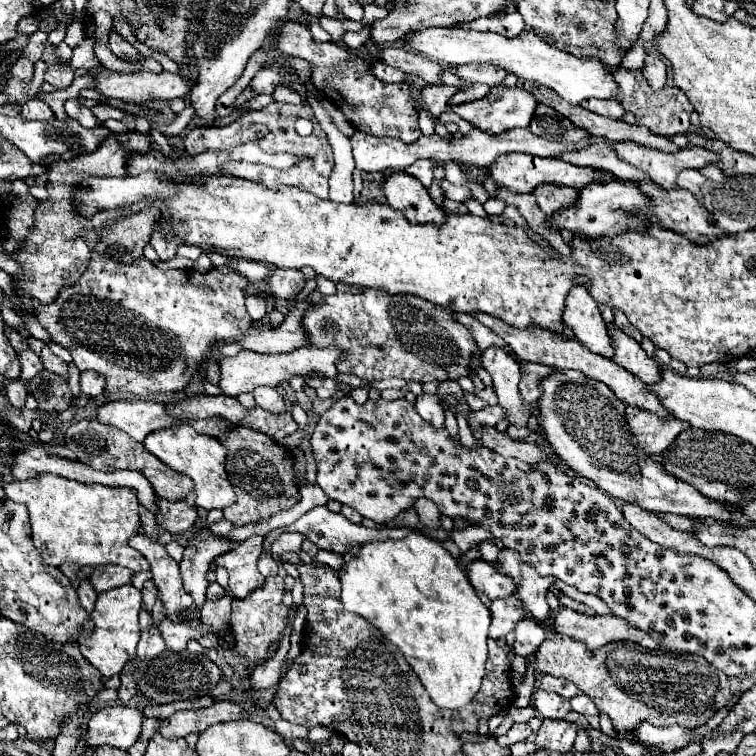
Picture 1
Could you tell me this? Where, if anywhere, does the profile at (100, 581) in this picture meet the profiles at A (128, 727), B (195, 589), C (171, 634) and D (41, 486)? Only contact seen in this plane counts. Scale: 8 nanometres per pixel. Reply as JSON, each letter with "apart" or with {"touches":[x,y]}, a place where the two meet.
{"A":"apart","B":"apart","C":"apart","D":{"touches":[115,564]}}

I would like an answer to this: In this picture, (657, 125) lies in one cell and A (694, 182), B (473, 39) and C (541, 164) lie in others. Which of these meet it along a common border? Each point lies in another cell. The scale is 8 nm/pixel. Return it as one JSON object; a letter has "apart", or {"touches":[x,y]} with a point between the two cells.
{"A":"apart","B":{"touches":[615,83]},"C":"apart"}

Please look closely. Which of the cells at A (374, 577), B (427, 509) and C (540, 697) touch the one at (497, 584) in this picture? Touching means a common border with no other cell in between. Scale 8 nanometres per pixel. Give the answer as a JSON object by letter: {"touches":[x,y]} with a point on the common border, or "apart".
{"A":{"touches":[471,583]},"B":"apart","C":"apart"}

